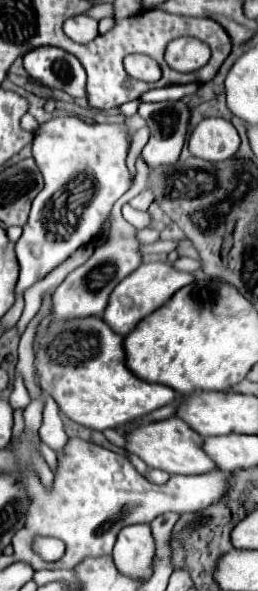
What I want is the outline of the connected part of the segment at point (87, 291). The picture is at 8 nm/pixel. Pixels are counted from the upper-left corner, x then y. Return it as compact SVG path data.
M116 203L112 209L112 227L110 227L110 235L108 241L100 247L94 249L92 257L78 269L74 269L64 283L54 291L52 301L54 301L54 317L58 319L72 319L72 317L90 317L90 315L98 315L102 317L108 297L112 293L112 289L124 279L128 277L134 269L140 267L142 263L142 253L140 253L140 241L136 237L136 227L132 227L120 213L122 203Z

